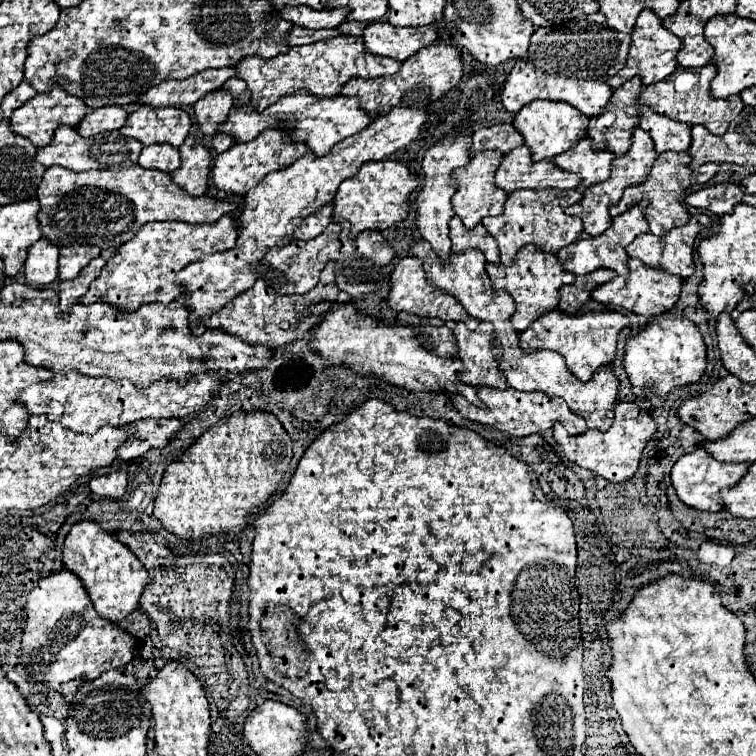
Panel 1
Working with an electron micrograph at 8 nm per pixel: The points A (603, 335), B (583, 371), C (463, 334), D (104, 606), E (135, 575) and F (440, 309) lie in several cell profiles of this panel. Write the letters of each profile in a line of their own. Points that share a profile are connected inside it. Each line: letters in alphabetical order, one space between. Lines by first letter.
A B
C
D E
F

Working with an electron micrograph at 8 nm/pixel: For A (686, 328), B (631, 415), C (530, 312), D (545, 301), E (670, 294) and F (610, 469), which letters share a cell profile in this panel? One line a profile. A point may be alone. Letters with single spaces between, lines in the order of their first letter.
A
B F
C D
E

